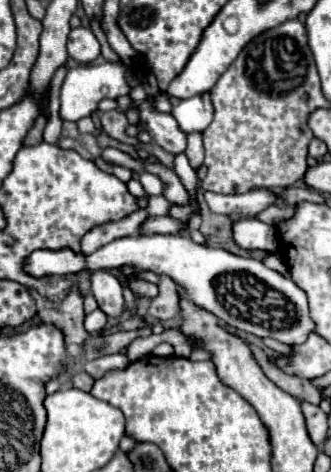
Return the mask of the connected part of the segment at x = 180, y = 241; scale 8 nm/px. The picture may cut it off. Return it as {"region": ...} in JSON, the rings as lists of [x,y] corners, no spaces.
{"region":[[[128,235],[100,247],[92,255],[70,251],[70,247],[64,247],[62,251],[38,249],[26,257],[24,271],[40,279],[46,275],[68,277],[82,271],[122,269],[128,265],[172,277],[190,301],[214,313],[222,323],[238,331],[252,333],[256,337],[272,337],[286,345],[304,343],[308,333],[314,331],[314,323],[308,315],[306,293],[290,279],[268,269],[262,261],[238,257],[220,247],[212,249],[198,245],[186,235]]]}

